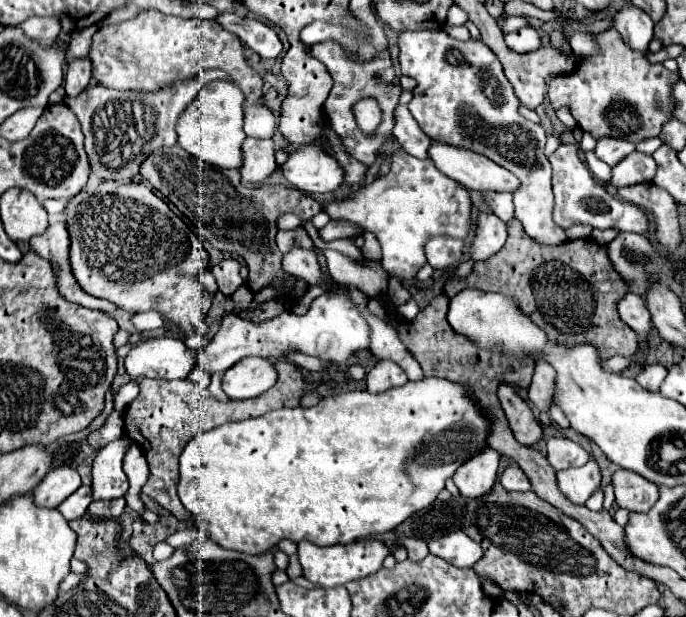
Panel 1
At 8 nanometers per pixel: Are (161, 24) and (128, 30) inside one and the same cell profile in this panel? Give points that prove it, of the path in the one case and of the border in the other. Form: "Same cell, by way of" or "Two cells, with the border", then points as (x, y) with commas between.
Same cell, by way of (156, 38)

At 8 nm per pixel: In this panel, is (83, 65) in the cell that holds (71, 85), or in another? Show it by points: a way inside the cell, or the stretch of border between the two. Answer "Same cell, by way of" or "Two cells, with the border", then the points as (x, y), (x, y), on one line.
Same cell, by way of (77, 69)

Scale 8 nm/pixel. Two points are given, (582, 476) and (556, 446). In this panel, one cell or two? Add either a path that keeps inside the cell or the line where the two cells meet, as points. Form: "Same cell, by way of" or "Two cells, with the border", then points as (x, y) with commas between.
Two cells, with the border (556, 472), (563, 469), (582, 467), (583, 465), (585, 465), (585, 463), (587, 463), (587, 461), (589, 461), (589, 459), (592, 456)

